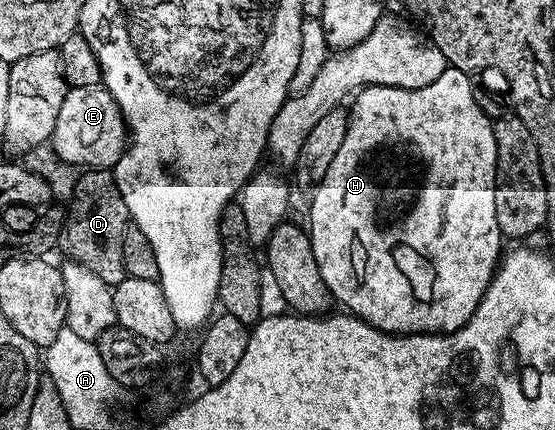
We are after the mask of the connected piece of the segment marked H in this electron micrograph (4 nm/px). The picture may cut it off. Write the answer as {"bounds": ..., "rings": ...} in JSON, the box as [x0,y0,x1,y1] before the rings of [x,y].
{"bounds":[308,66,504,335],"rings":[[[446,66],[444,73],[432,81],[432,85],[424,85],[420,89],[404,89],[403,87],[363,87],[361,91],[353,96],[348,107],[348,129],[344,133],[344,141],[340,144],[340,149],[336,152],[334,163],[328,165],[328,173],[313,188],[314,197],[310,201],[310,223],[308,230],[312,241],[312,253],[316,253],[316,265],[320,265],[320,277],[324,277],[324,285],[328,285],[330,294],[334,296],[339,304],[343,303],[345,310],[349,314],[358,316],[368,325],[380,329],[389,335],[451,335],[453,331],[458,331],[476,313],[476,305],[484,297],[488,285],[494,280],[494,272],[498,270],[499,262],[504,254],[504,236],[500,225],[496,221],[496,193],[494,192],[494,178],[496,177],[496,137],[494,136],[494,125],[491,116],[485,115],[472,99],[472,85],[470,75],[467,72]]]}

